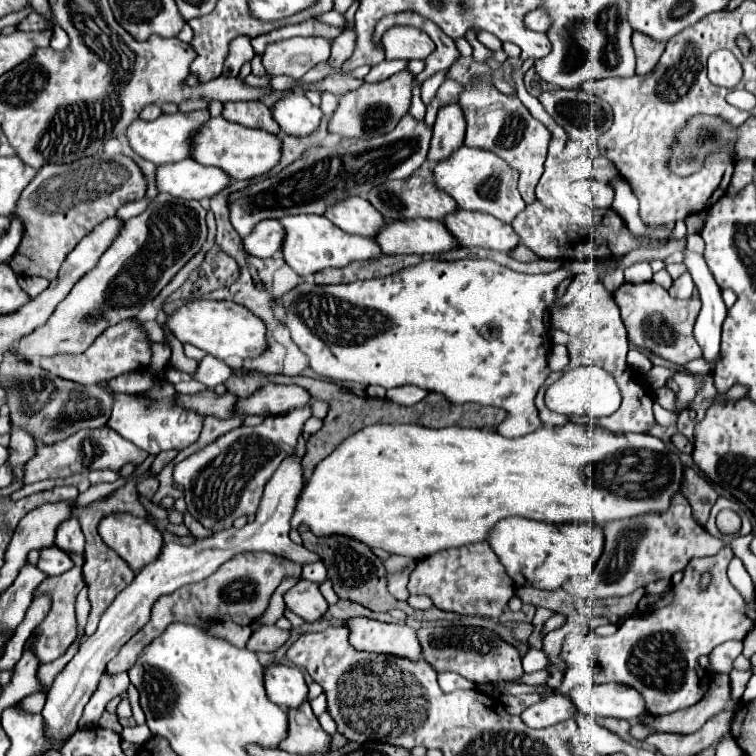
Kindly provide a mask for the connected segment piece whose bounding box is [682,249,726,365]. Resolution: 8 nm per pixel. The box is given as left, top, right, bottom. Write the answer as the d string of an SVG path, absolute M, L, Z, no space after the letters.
M682 249L682 253L685 255L684 265L688 273L692 275L696 289L700 293L700 299L702 299L702 313L698 315L694 337L698 345L702 347L704 361L714 365L720 353L720 331L722 331L722 321L726 317L726 307L720 299L720 289L703 255L692 253L688 249Z

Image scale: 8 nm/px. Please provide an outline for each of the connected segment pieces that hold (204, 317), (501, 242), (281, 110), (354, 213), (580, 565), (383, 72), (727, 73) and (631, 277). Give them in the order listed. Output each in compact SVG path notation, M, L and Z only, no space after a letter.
M212 299L186 301L182 307L168 315L164 327L168 327L168 331L180 343L190 343L218 359L226 359L225 363L237 373L241 371L243 359L256 357L258 353L262 353L262 349L266 349L266 325L246 307L234 301L212 301Z
M458 209L442 219L446 229L462 247L484 247L508 253L518 245L518 235L512 225L502 223L486 213Z
M290 93L272 107L272 117L286 135L304 137L310 135L320 119L320 107L314 107L302 93Z
M348 197L336 201L324 211L324 217L342 231L362 237L376 237L378 229L386 223L384 217L362 197Z
M522 517L498 521L486 541L490 543L514 585L532 585L546 591L562 587L572 577L588 577L604 549L604 533L594 523L546 525Z
M402 59L402 61L382 61L376 67L372 67L372 71L366 75L366 81L368 83L378 83L378 81L382 81L386 77L392 77L394 73L398 73L398 71L402 71L406 67L408 67L406 59Z
M712 53L708 79L718 87L736 87L742 79L742 67L732 53Z
M640 261L640 263L634 263L634 265L626 267L624 269L624 277L626 277L628 283L642 283L642 281L652 279L650 263L648 261Z

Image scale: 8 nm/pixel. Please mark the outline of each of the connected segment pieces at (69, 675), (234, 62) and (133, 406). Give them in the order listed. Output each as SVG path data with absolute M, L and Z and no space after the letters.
M290 455L286 461L280 463L276 473L270 477L270 481L264 487L264 499L258 505L256 519L252 523L246 523L242 529L224 529L218 533L212 533L206 539L198 539L192 545L180 545L180 543L166 543L162 547L162 553L156 561L142 567L142 571L134 577L130 587L126 587L114 603L106 609L106 613L100 619L100 625L92 637L86 637L80 645L78 655L66 665L66 669L54 679L48 701L44 705L42 717L44 717L44 733L52 743L66 743L74 731L78 729L78 721L82 717L84 705L90 701L94 691L98 689L100 677L106 671L106 663L114 659L120 651L120 647L134 637L150 619L152 605L162 597L174 593L182 585L198 583L214 573L222 563L226 563L230 557L244 553L244 551L268 551L280 557L286 557L296 563L310 563L316 561L318 555L306 551L302 545L296 545L290 541L290 517L294 513L296 497L300 489L304 487L304 469L302 469L302 457Z
M236 37L230 43L230 53L228 53L226 61L224 61L222 75L238 77L242 65L248 63L248 61L252 61L252 57L254 57L254 51L250 49L250 41L246 41L246 37Z
M157 380L152 389L142 395L114 395L116 403L108 425L150 455L158 455L160 451L168 449L180 451L198 439L204 417L198 417L196 413L186 413L186 409L178 407L174 403L176 395L173 384L165 380Z

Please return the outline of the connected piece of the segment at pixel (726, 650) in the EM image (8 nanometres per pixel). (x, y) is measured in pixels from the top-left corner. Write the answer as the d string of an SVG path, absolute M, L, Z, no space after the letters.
M726 641L710 653L710 671L730 673L732 661L742 653L742 641Z

